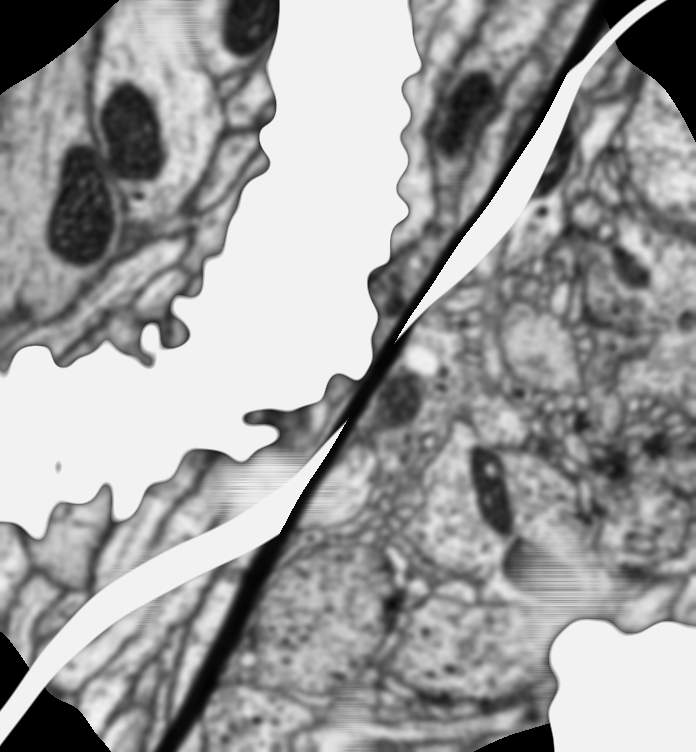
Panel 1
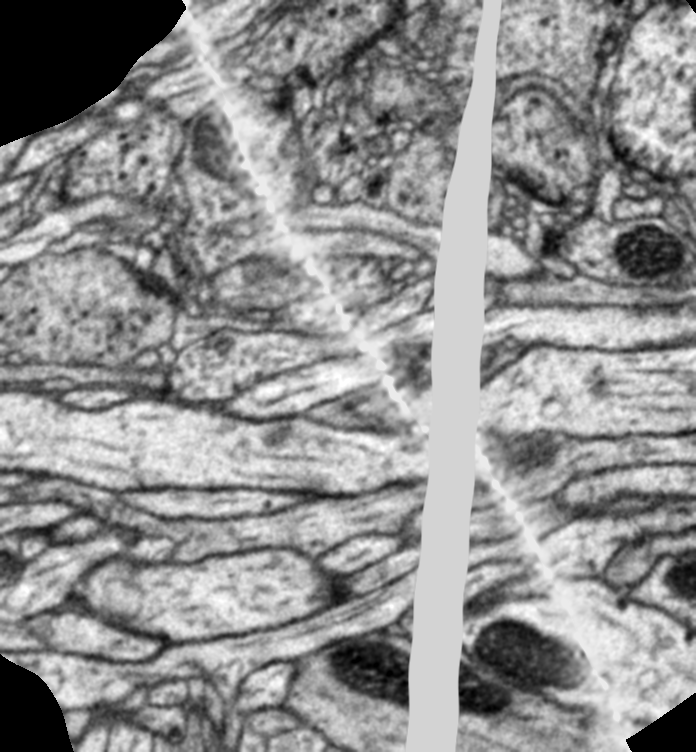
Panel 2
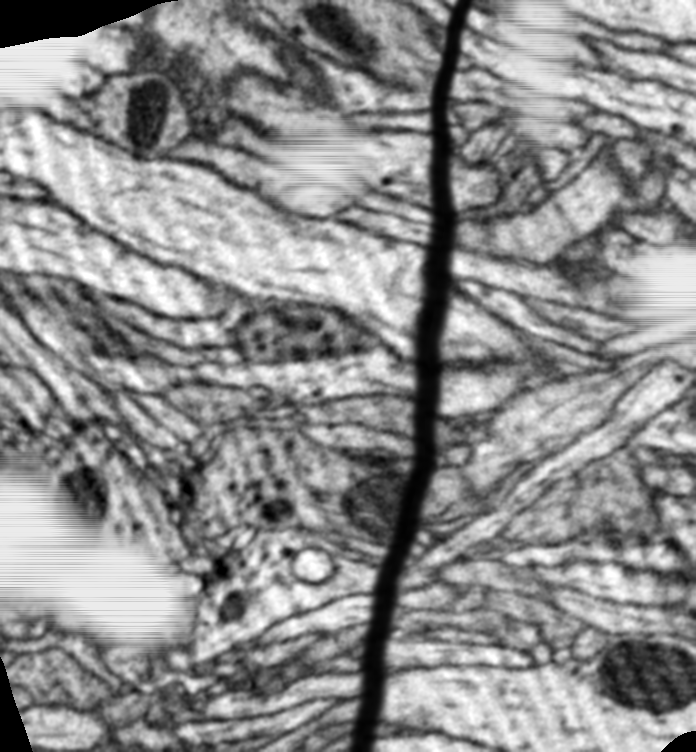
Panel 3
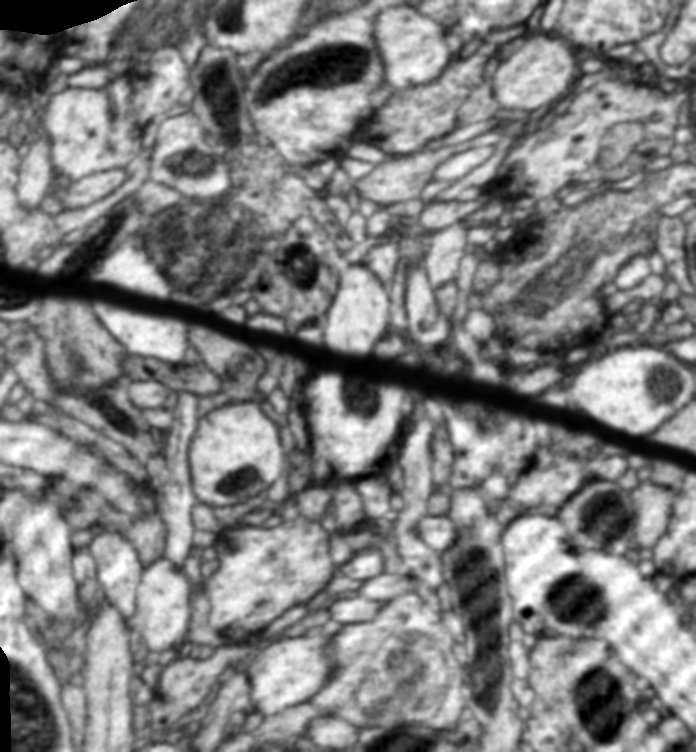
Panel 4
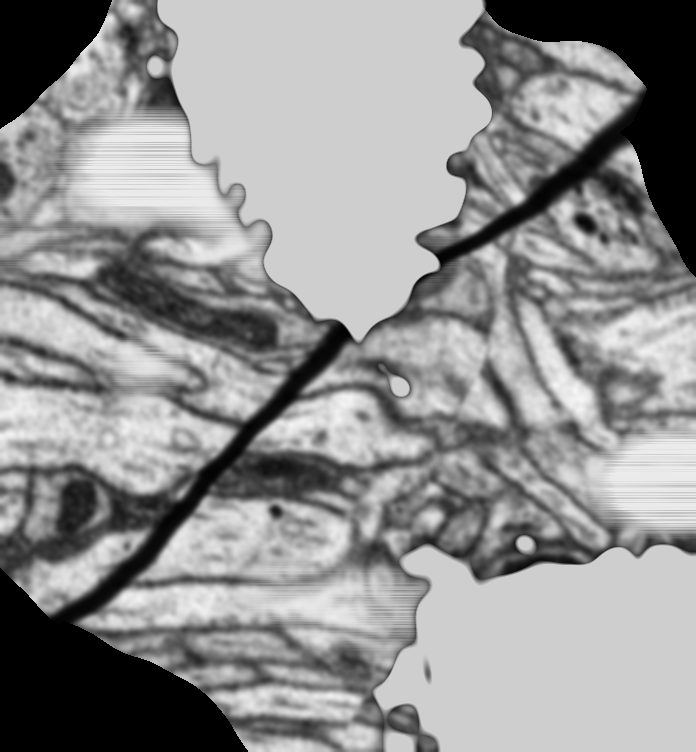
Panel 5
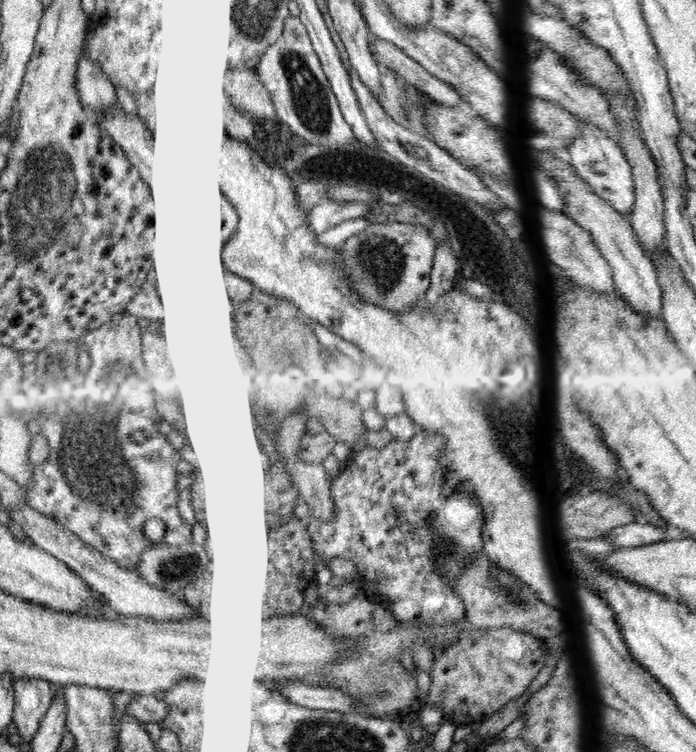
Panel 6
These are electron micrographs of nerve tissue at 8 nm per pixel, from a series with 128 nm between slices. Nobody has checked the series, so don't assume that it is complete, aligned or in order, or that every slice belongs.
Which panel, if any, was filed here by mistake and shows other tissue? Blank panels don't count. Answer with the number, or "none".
4

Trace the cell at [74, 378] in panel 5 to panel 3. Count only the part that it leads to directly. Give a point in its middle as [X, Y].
[29, 191]

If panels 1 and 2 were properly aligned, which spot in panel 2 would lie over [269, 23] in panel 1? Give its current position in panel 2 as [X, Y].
[683, 559]

